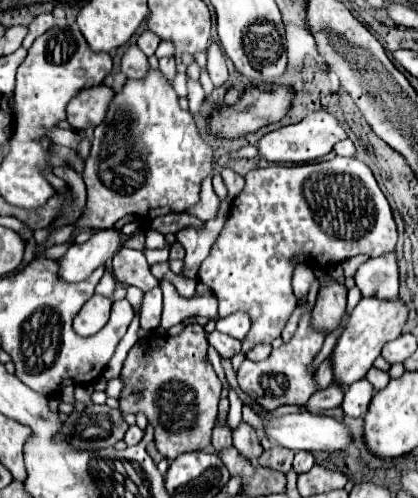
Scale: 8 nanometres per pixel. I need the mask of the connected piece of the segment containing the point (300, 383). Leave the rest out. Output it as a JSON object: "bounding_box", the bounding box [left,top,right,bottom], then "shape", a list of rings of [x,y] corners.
{"bounding_box":[237,314,325,410],"shape":[[[305,314],[299,322],[299,328],[295,330],[293,338],[287,344],[281,344],[277,350],[269,354],[267,360],[251,362],[243,360],[237,370],[237,382],[245,394],[249,394],[253,400],[257,400],[263,408],[275,410],[283,404],[303,404],[309,400],[309,396],[315,392],[313,374],[307,372],[307,366],[311,364],[313,356],[321,350],[325,340],[323,332],[313,332],[309,326],[309,314]]]}

